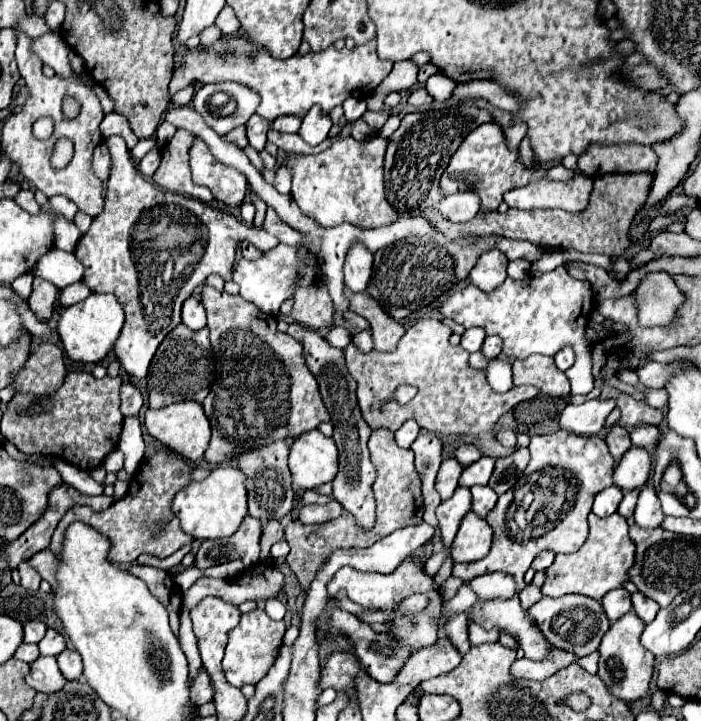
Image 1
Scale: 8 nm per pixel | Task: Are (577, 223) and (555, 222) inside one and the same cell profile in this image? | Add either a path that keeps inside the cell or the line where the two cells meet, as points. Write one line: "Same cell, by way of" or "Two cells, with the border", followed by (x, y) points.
Same cell, by way of (564, 231)

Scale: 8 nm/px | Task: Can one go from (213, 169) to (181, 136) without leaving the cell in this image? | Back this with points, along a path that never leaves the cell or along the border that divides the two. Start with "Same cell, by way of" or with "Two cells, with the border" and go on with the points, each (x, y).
Two cells, with the border (196, 137), (193, 146), (190, 147), (192, 179), (198, 185), (209, 188), (216, 200)

